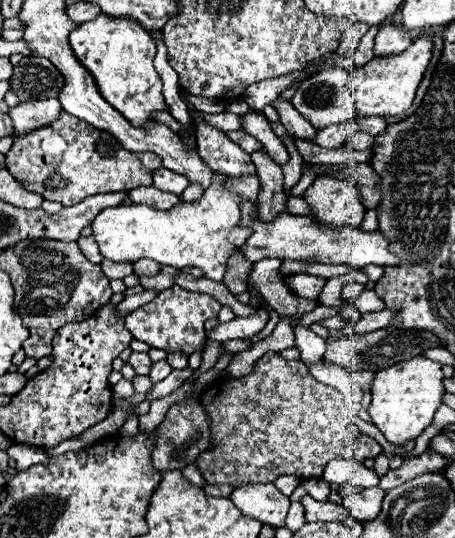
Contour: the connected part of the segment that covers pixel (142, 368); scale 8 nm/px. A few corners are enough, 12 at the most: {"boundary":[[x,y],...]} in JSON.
{"boundary":[[132,353],[128,363],[138,375],[148,375],[148,353]]}

